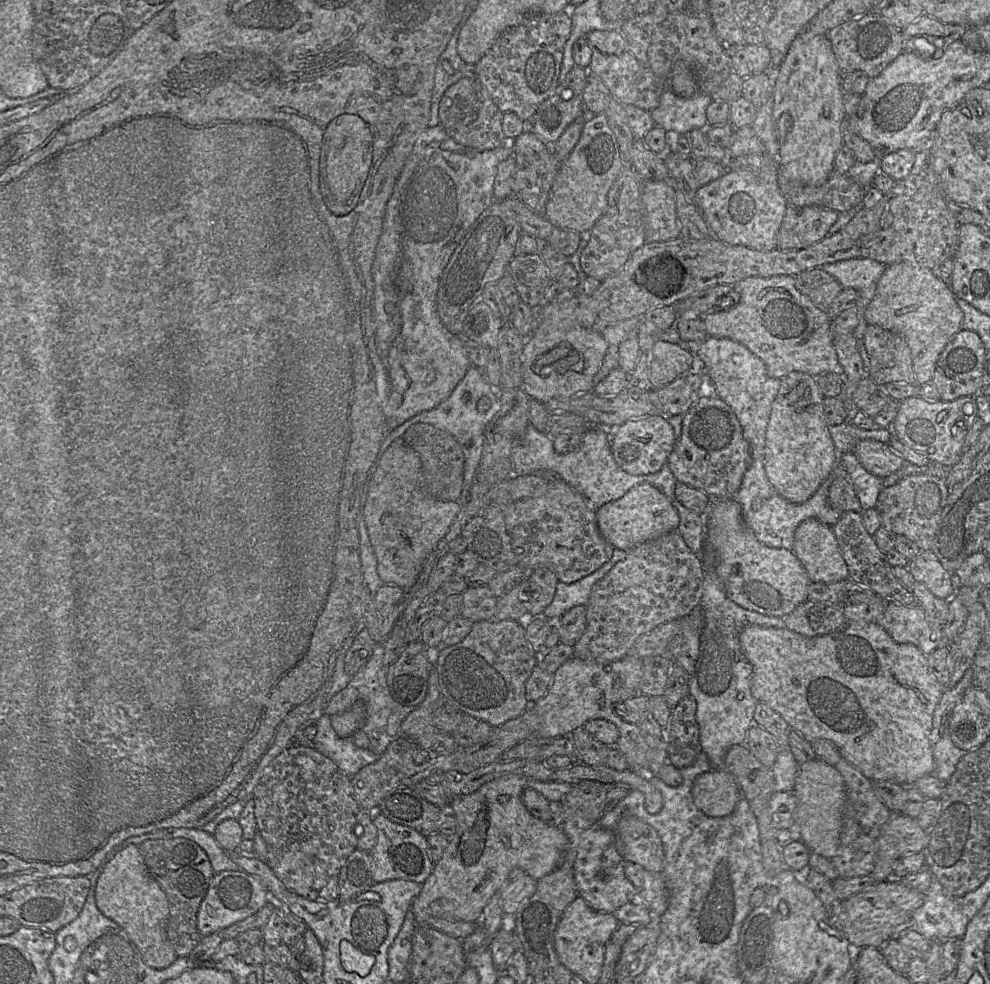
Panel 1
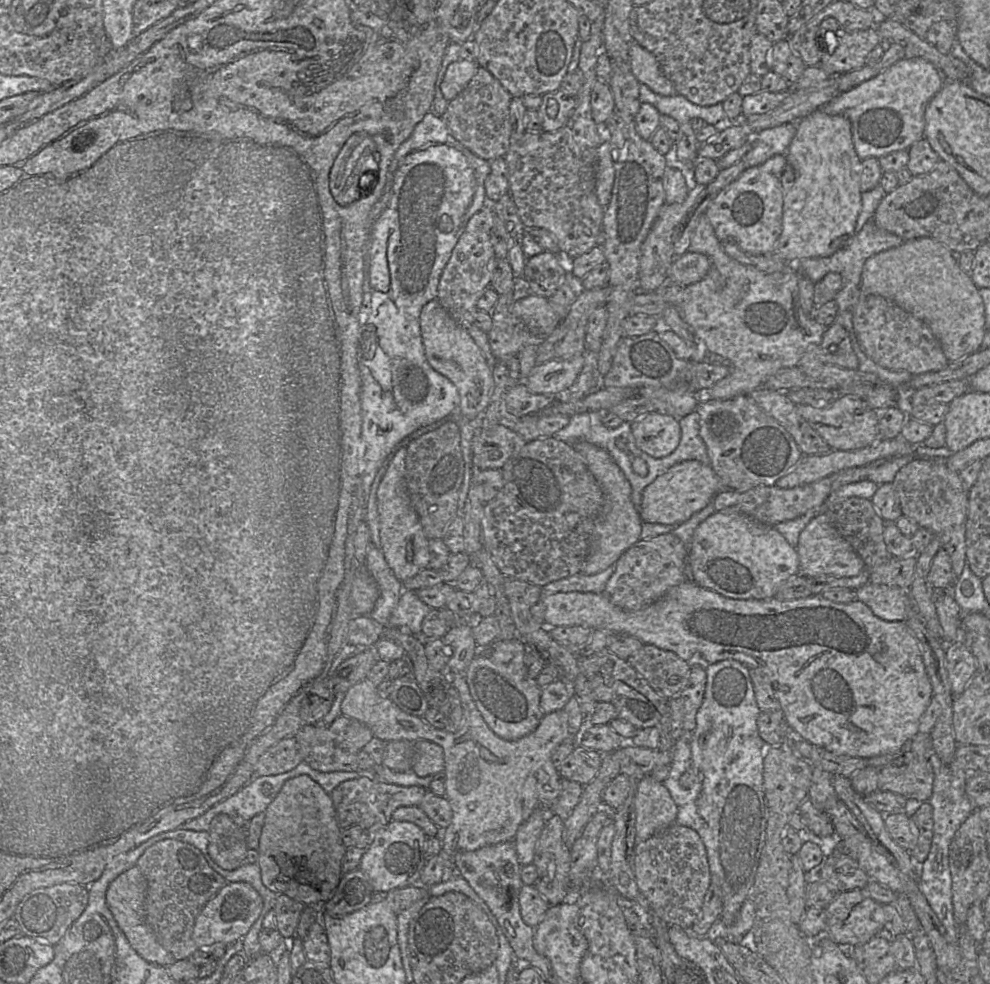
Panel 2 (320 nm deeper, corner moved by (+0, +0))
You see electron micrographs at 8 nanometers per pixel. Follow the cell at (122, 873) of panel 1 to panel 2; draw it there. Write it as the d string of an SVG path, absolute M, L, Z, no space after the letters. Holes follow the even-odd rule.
M137 863L110 883L106 893L107 906L134 950L146 961L167 967L174 964L176 959L160 943L153 925L148 921L147 891L148 881Z

